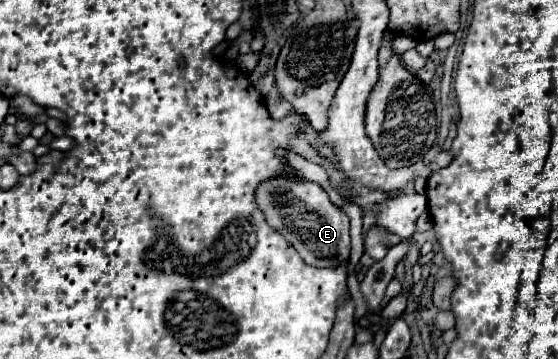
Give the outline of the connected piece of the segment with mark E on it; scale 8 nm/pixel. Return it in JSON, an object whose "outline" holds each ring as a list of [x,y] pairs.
{"outline":[[[283,175],[261,185],[257,191],[257,203],[265,213],[267,223],[297,249],[305,263],[313,267],[337,267],[349,261],[349,217],[329,201],[329,195],[321,189],[321,185]]]}

